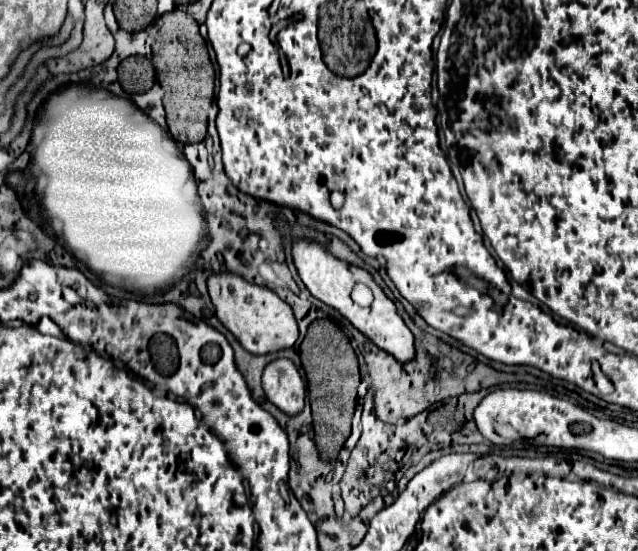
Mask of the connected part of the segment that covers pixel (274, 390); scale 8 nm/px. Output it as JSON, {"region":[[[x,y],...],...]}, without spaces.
{"region":[[[276,358],[272,360],[262,374],[262,386],[266,392],[266,398],[278,406],[286,414],[298,414],[304,408],[306,398],[306,384],[288,358]]]}

